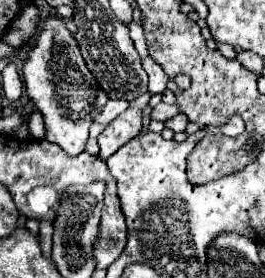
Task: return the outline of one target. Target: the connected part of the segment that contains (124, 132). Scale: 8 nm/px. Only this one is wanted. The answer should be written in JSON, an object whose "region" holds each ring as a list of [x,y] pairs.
{"region":[[[149,92],[143,93],[143,95],[137,97],[137,101],[131,103],[129,111],[121,113],[117,119],[113,119],[105,131],[99,135],[99,147],[101,147],[101,153],[99,157],[101,159],[107,159],[111,157],[119,147],[123,147],[127,141],[131,141],[135,135],[141,133],[141,109],[148,105],[152,95]]]}

